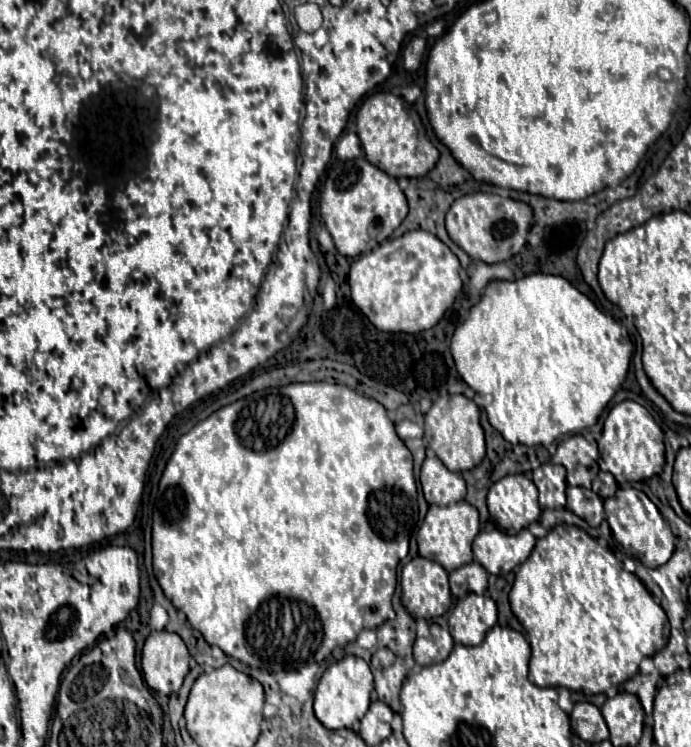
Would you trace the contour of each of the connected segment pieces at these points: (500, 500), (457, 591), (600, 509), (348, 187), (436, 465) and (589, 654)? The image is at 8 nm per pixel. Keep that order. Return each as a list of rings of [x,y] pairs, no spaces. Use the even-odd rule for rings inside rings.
[[[509,474],[497,480],[487,494],[491,520],[507,534],[517,534],[541,516],[537,488],[525,474]]]
[[[479,562],[465,564],[449,574],[451,594],[455,598],[463,598],[467,594],[483,594],[487,590],[487,572]]]
[[[568,486],[566,497],[566,507],[579,518],[583,518],[589,526],[599,526],[605,519],[603,499],[591,489]]]
[[[355,158],[355,160],[345,160],[345,162],[335,162],[333,168],[327,174],[325,186],[321,190],[321,218],[325,222],[325,228],[329,230],[329,234],[335,240],[337,250],[343,256],[355,258],[361,252],[367,252],[369,246],[375,246],[379,242],[383,242],[385,238],[389,238],[395,228],[405,220],[409,212],[407,206],[407,198],[401,192],[397,180],[393,176],[387,176],[383,170],[375,168],[367,158]]]
[[[431,450],[421,466],[421,486],[429,504],[451,506],[465,498],[465,480],[457,472],[447,470]]]
[[[555,526],[545,538],[537,540],[533,554],[517,570],[509,600],[531,644],[529,676],[541,688],[563,686],[585,694],[605,692],[635,676],[639,662],[667,644],[669,630],[663,608],[653,600],[643,582],[623,568],[607,546],[599,544],[577,526]]]

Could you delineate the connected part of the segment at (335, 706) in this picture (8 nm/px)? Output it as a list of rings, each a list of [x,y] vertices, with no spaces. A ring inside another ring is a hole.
[[[343,656],[339,662],[331,664],[315,690],[315,716],[325,728],[339,730],[339,728],[351,728],[357,720],[361,720],[369,708],[373,692],[373,674],[369,670],[369,664],[359,656]]]

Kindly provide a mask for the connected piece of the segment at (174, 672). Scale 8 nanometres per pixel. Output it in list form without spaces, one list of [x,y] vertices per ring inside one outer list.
[[[153,630],[141,650],[143,678],[155,692],[177,692],[189,672],[189,660],[189,650],[179,634]]]

